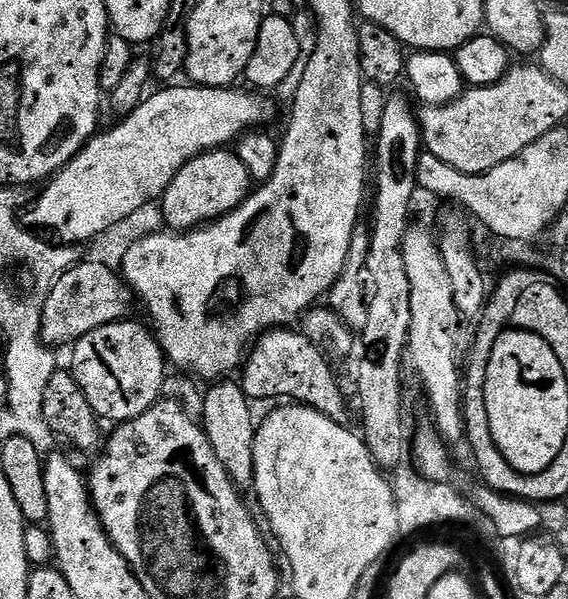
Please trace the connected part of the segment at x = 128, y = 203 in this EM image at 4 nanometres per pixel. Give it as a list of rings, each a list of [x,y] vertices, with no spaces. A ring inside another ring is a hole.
[[[169,85],[162,90],[149,93],[137,110],[123,115],[117,126],[109,130],[101,129],[91,138],[58,173],[47,179],[43,187],[44,195],[29,212],[27,221],[33,227],[53,230],[68,242],[88,242],[99,234],[107,232],[111,226],[127,220],[136,214],[147,202],[163,199],[168,185],[178,176],[181,168],[191,158],[196,158],[205,150],[215,150],[229,145],[228,141],[239,139],[249,128],[259,125],[272,112],[271,104],[260,92],[238,90],[236,86],[178,86]],[[100,146],[104,146],[104,163],[100,166]]]

